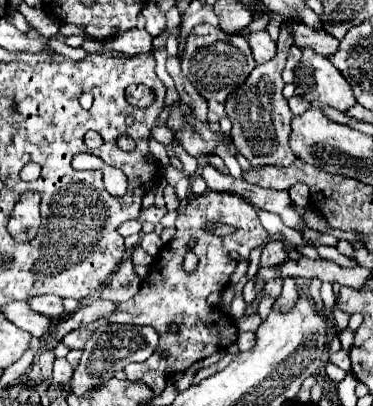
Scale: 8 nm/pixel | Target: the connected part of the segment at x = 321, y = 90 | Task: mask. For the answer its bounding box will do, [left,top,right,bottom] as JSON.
[295,48,355,114]

